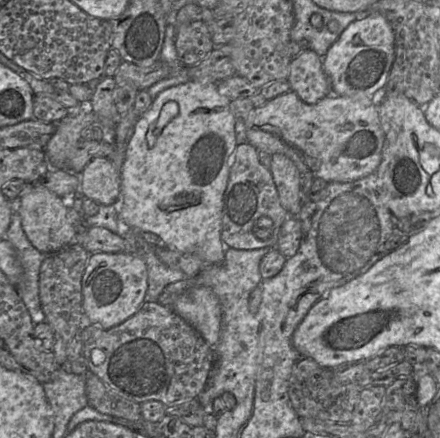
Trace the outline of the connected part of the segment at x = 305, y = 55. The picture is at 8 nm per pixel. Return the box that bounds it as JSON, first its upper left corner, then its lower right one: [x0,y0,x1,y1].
[288,49,333,104]

